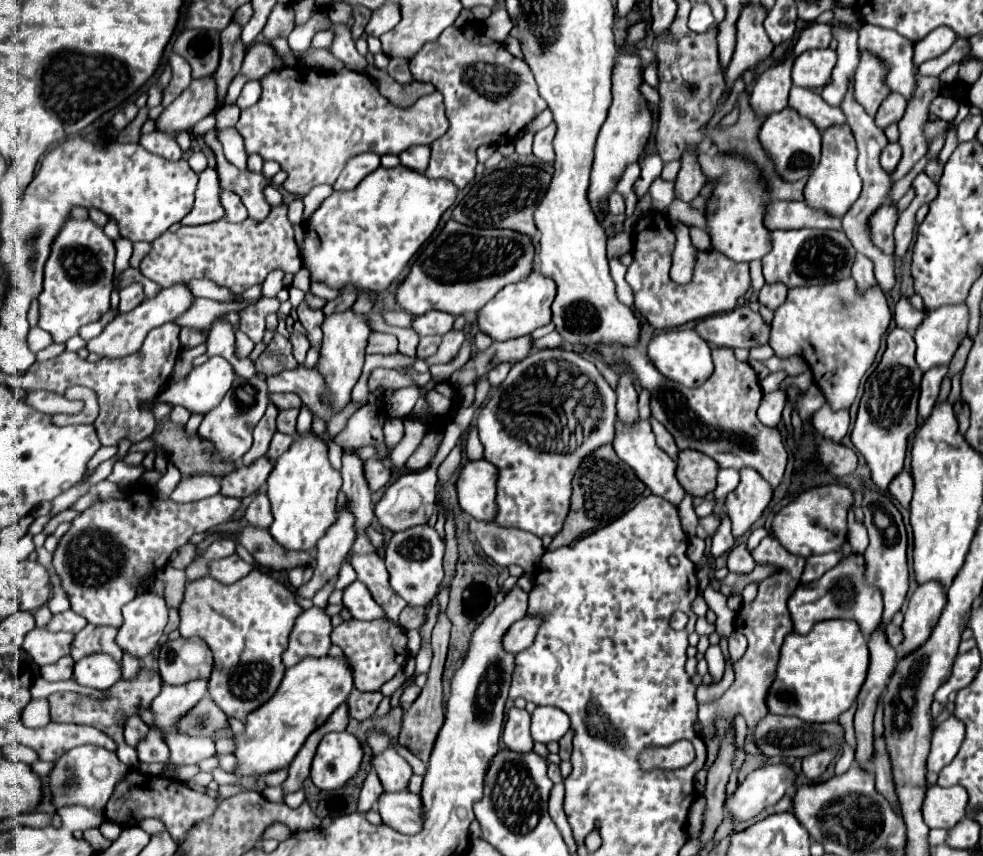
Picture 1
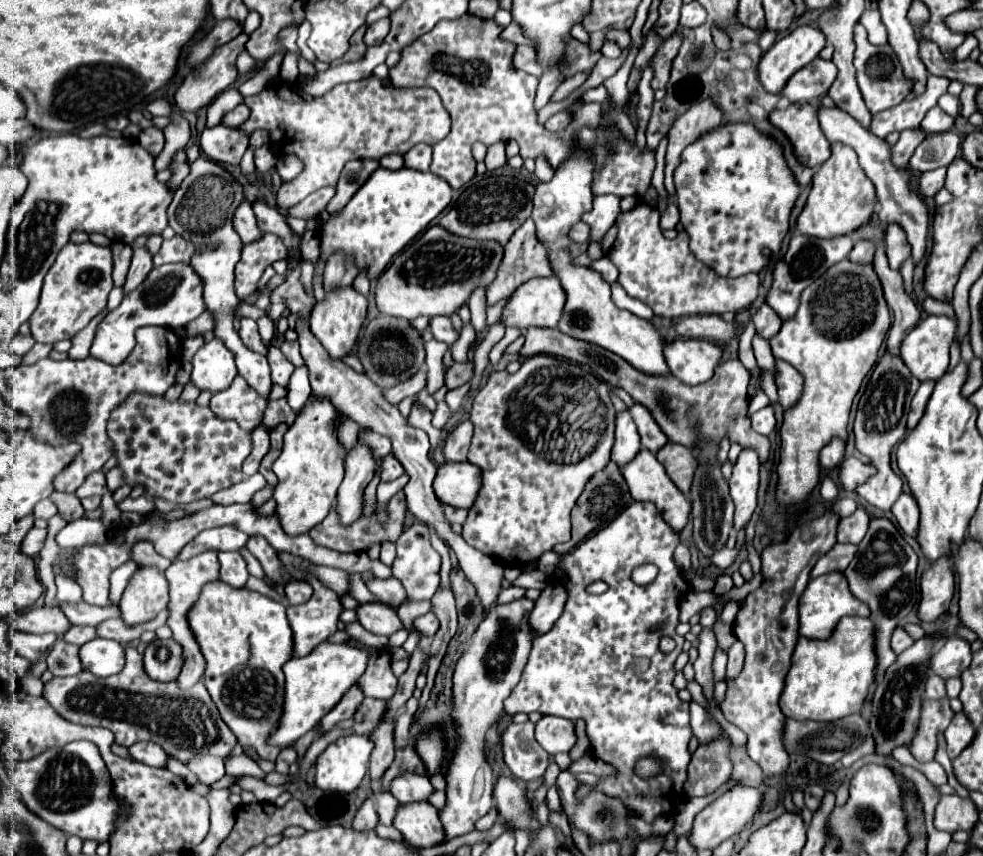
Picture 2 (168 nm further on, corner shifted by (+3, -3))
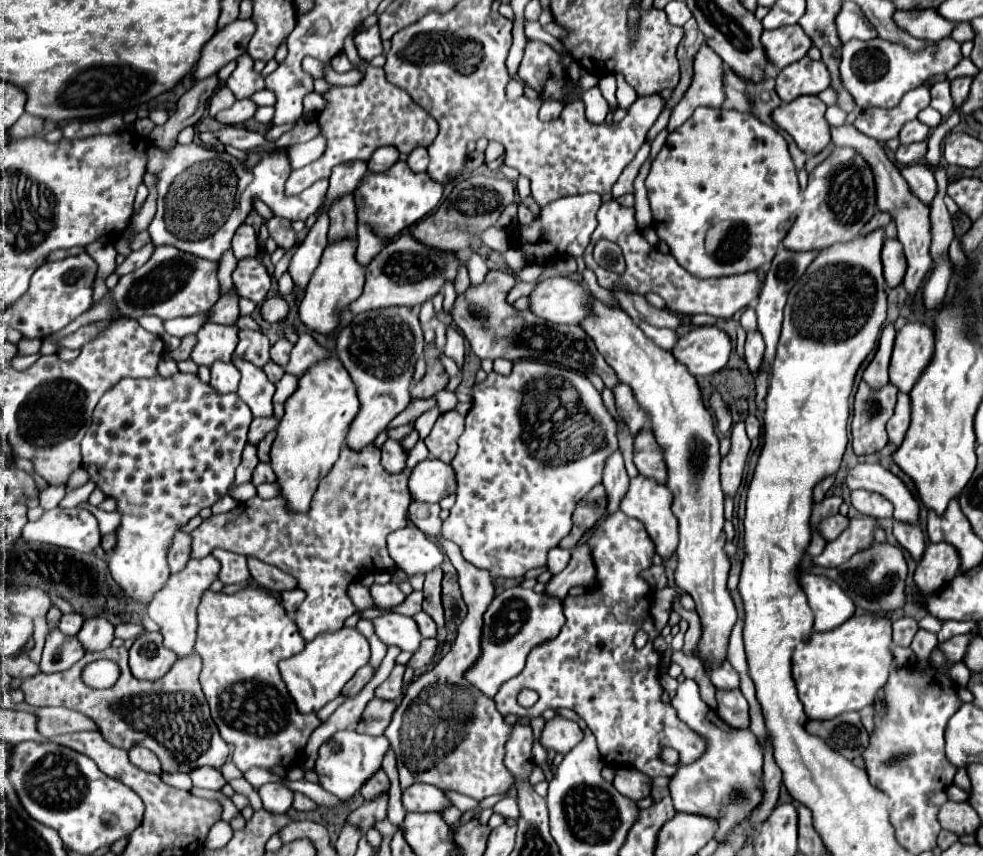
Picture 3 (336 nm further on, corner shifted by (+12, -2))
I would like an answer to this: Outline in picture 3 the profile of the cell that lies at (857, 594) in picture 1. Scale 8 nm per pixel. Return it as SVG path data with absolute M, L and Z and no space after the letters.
M804 574L800 578L800 588L814 612L816 632L830 632L854 616L854 602L830 578L822 574Z

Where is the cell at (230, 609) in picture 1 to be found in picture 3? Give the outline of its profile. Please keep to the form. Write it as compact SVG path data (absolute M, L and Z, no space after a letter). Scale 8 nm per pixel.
M244 588L236 594L206 590L198 606L198 640L194 650L200 654L204 664L200 684L210 704L212 720L216 722L224 742L234 746L232 758L238 770L246 772L254 766L290 766L292 762L296 762L302 756L304 746L320 720L316 718L316 714L298 714L280 678L278 662L304 650L304 640L296 634L296 624L280 606L280 602L260 588Z

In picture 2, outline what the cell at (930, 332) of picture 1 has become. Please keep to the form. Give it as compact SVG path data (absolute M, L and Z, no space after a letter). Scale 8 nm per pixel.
M929 315L905 335L901 343L901 359L909 367L913 377L917 377L919 381L937 381L941 375L945 375L949 367L949 347L955 331L957 331L957 325L953 319L945 315Z

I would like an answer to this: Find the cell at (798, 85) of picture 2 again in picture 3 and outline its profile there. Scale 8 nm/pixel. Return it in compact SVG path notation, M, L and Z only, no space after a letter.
M808 56L786 66L776 76L776 94L782 102L792 102L798 96L820 94L830 86L830 74L822 60L814 62Z

